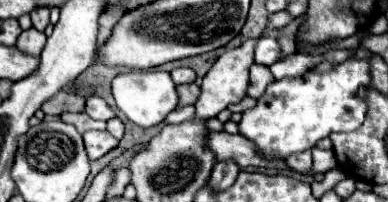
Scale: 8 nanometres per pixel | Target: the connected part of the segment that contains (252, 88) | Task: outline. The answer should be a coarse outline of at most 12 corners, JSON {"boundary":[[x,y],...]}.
{"boundary":[[252,64],[246,96],[260,98],[274,76]]}

